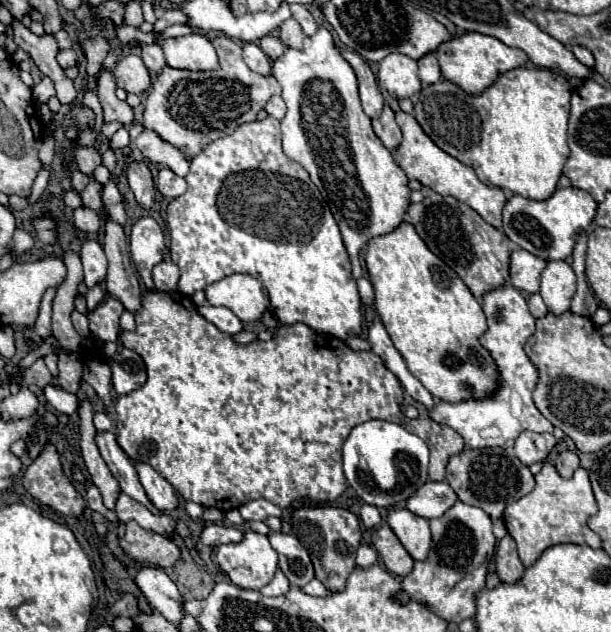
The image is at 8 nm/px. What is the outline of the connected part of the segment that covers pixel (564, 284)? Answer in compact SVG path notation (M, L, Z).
M549 261L541 273L541 297L549 311L561 315L569 309L571 299L577 291L577 277L569 263Z

